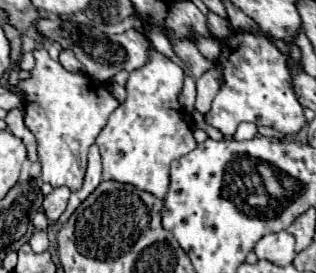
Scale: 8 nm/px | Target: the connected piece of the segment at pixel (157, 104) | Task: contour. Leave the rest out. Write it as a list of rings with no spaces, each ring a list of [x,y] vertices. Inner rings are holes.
[[[150,42],[148,62],[142,68],[134,70],[126,82],[128,98],[112,112],[106,128],[96,138],[96,144],[102,152],[104,180],[132,184],[138,190],[154,194],[156,198],[164,198],[170,182],[170,162],[196,148],[192,130],[186,124],[182,116],[184,112],[178,104],[182,78],[182,68],[170,62],[164,54],[160,54]]]

